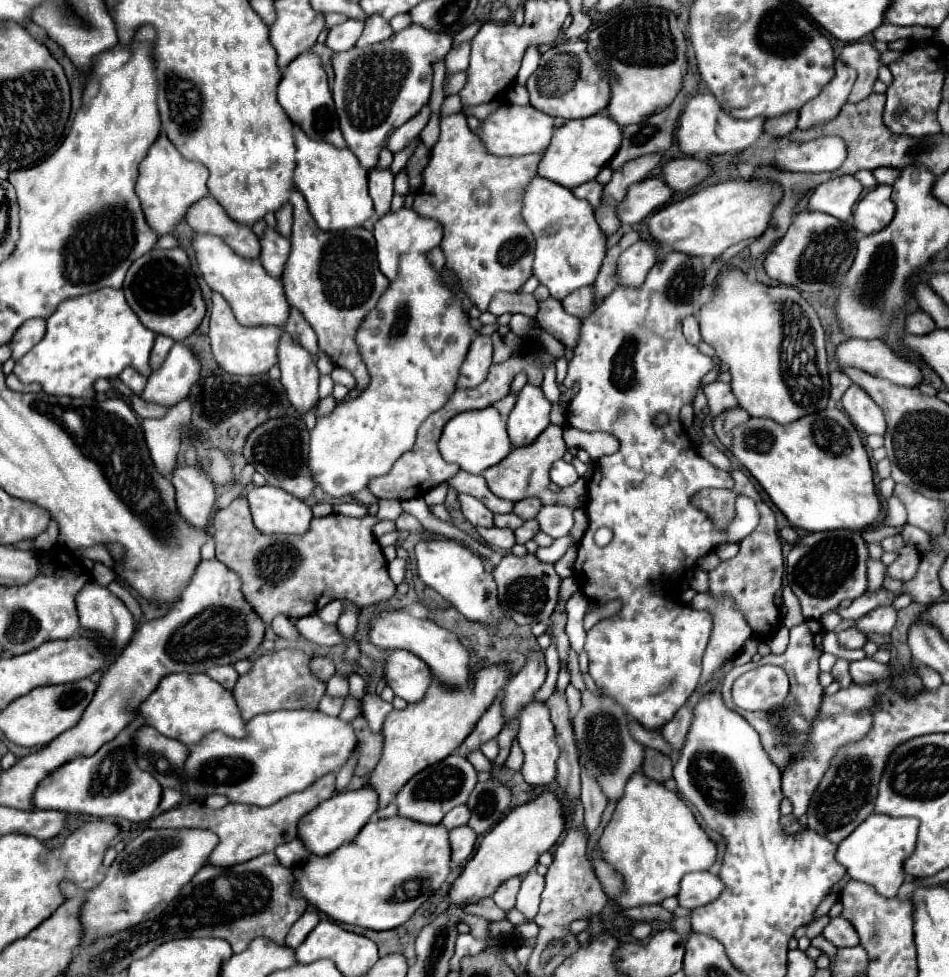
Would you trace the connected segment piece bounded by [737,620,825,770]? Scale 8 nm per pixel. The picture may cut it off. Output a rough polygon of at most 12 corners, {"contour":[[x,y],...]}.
{"contour":[[821,622],[791,628],[777,664],[789,674],[785,708],[737,710],[785,770],[821,710]]}

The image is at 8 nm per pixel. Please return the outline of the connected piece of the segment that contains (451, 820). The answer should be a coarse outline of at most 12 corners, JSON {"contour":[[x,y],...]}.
{"contour":[[467,804],[455,806],[441,820],[447,830],[467,824],[471,818]]}

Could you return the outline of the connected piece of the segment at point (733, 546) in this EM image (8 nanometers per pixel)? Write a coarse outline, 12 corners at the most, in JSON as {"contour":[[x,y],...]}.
{"contour":[[727,543],[717,546],[721,560],[733,558],[739,552],[739,544]]}

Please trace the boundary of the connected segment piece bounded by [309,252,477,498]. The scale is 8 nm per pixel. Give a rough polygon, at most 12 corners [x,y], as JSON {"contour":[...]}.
{"contour":[[425,252],[355,334],[371,382],[311,432],[355,494],[443,408],[477,332]]}

